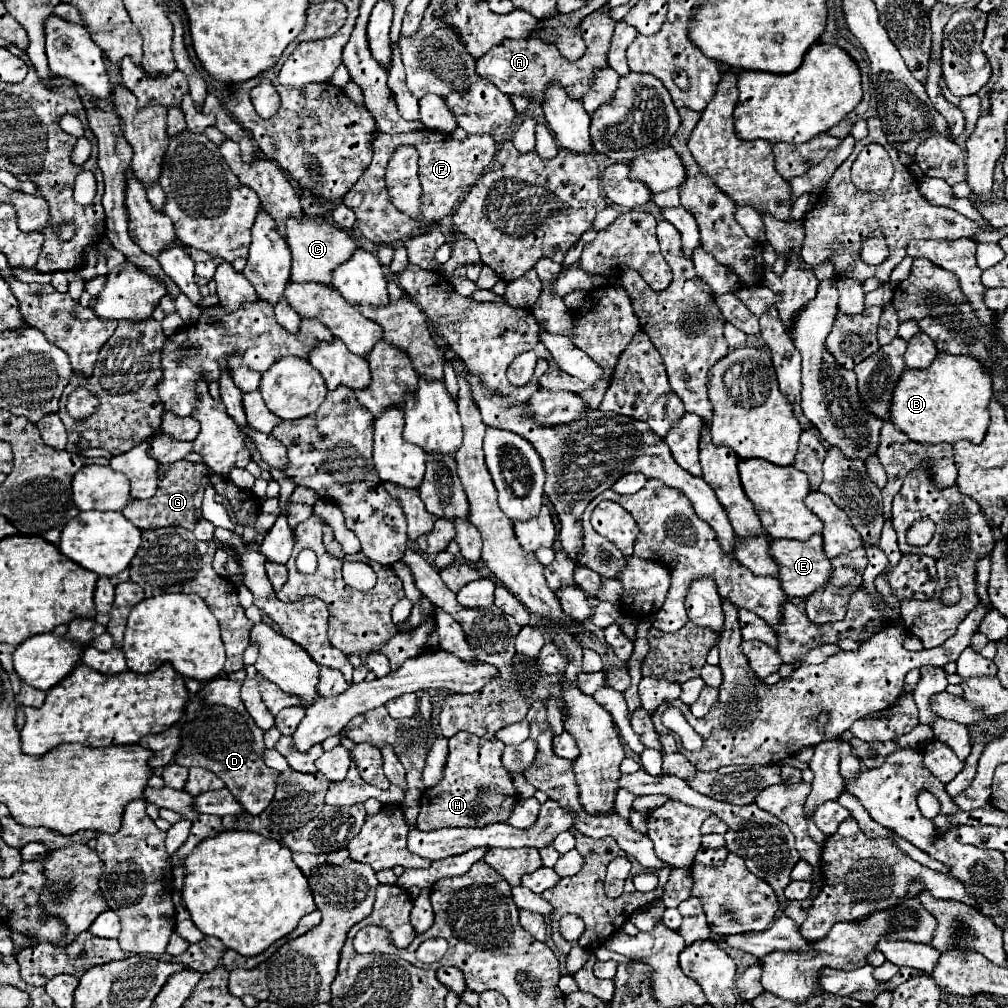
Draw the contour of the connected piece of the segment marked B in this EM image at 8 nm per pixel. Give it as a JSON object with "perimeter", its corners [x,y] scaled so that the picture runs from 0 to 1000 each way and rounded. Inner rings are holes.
{"perimeter":[[[932,349],[926,357],[926,361],[922,363],[922,367],[898,367],[894,377],[890,379],[886,397],[884,397],[884,419],[898,429],[904,437],[908,438],[922,438],[922,440],[930,440],[930,438],[951,438],[951,437],[961,437],[965,440],[975,438],[977,429],[981,425],[981,407],[979,401],[983,399],[983,373],[981,369],[975,365],[975,361],[971,361],[971,357],[967,357],[965,353],[945,353],[945,351],[936,351]]]}

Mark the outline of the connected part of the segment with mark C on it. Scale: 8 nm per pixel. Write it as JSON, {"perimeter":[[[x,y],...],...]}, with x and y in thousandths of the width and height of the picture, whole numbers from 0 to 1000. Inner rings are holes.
{"perimeter":[[[299,212],[299,216],[287,216],[283,222],[283,232],[285,232],[285,244],[289,248],[289,278],[293,280],[320,280],[328,282],[328,270],[332,264],[342,260],[354,242],[348,238],[348,234],[334,226],[332,222],[326,222],[318,214],[307,214]]]}

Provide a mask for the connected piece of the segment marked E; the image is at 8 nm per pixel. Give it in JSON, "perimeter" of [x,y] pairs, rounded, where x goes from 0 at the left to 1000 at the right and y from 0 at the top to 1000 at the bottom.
{"perimeter":[[[814,530],[805,532],[801,538],[765,536],[765,552],[773,560],[773,575],[775,575],[775,581],[779,583],[779,589],[783,593],[787,593],[787,591],[801,593],[801,591],[805,591],[814,579],[820,579],[822,571],[826,569],[824,556],[816,548],[816,534],[814,534]]]}

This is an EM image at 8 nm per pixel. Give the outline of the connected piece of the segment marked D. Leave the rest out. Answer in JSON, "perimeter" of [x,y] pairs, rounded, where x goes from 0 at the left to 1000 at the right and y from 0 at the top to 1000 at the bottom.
{"perimeter":[[[225,671],[207,675],[195,688],[186,694],[186,706],[180,724],[180,744],[174,748],[174,756],[184,762],[203,762],[215,768],[231,790],[241,798],[247,808],[259,808],[273,790],[275,764],[267,762],[261,754],[263,738],[261,724],[245,708],[237,692],[239,677]]]}

